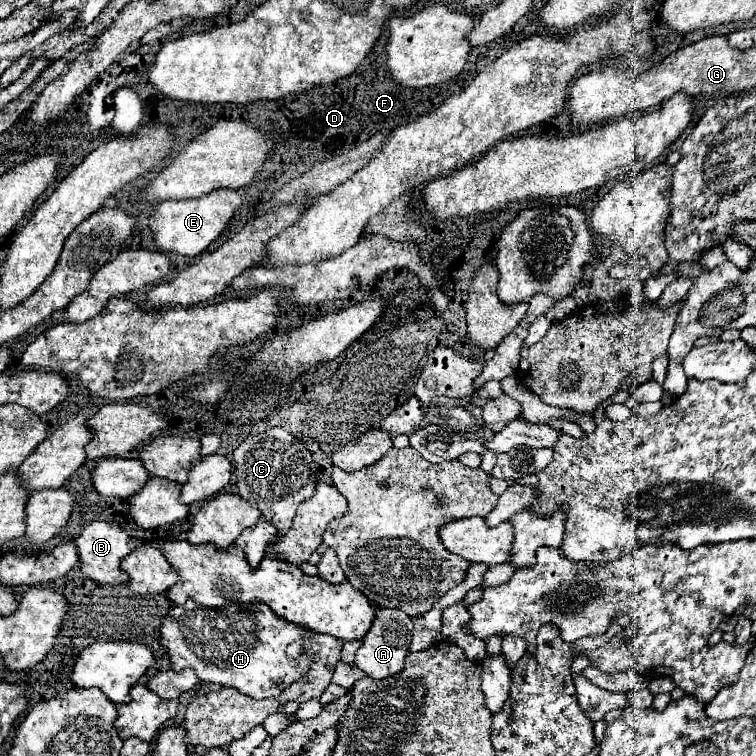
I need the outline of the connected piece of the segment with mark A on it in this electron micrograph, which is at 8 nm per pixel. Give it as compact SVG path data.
M381 607L377 609L375 621L369 633L363 637L363 645L357 649L355 665L373 679L385 679L385 677L397 675L399 671L403 671L411 637L413 637L413 619L407 617L401 609Z

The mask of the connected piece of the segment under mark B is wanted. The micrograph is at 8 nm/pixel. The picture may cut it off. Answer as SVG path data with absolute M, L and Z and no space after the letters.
M89 523L81 535L75 539L75 545L79 549L79 563L81 563L81 573L95 581L95 583L105 583L105 585L121 585L127 583L127 573L121 571L119 563L123 559L123 555L129 555L133 545L133 539L127 535L127 531L117 525L117 523Z

